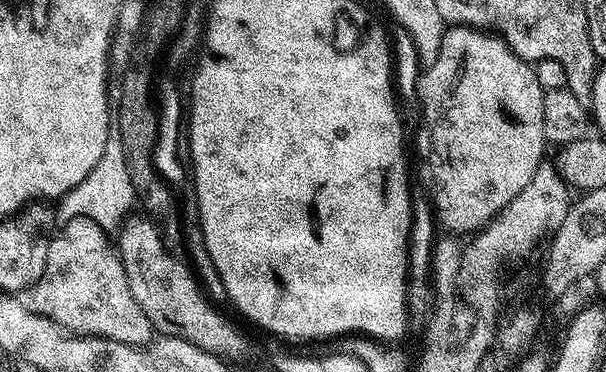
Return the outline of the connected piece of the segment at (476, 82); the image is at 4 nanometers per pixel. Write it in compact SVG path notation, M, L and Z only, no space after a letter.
M464 23L453 25L453 29L445 28L438 59L419 74L418 97L424 100L424 121L432 140L432 177L440 184L434 213L439 224L441 221L449 225L449 230L464 235L483 229L534 179L534 171L545 160L542 103L546 90L538 83L535 68L523 61L502 36Z

